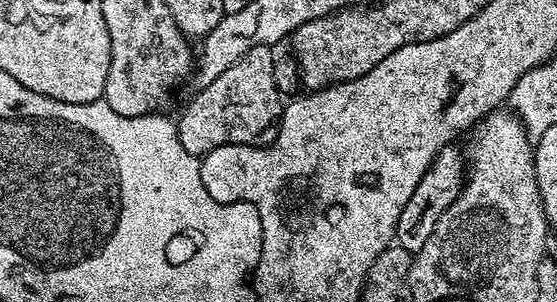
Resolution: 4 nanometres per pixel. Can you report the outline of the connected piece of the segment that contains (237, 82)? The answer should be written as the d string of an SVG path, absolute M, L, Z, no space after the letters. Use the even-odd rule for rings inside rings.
M272 47L250 49L222 77L210 81L210 85L199 88L196 96L189 101L176 123L176 132L182 145L197 157L209 155L222 145L250 145L251 147L269 147L278 137L280 119L284 115L285 100L280 100L280 91L276 88L276 63L272 60Z

